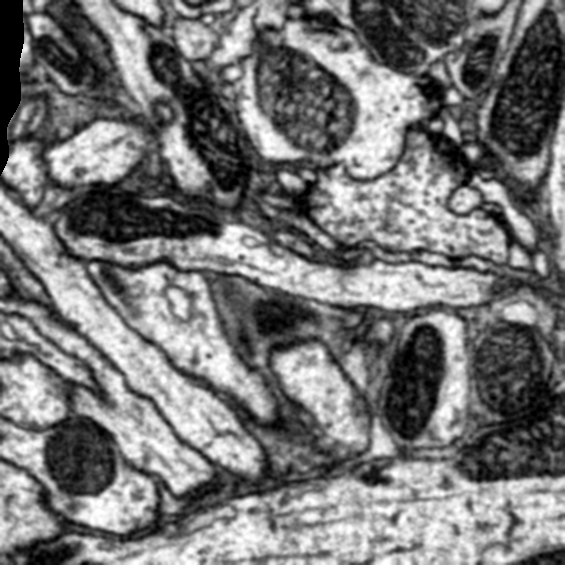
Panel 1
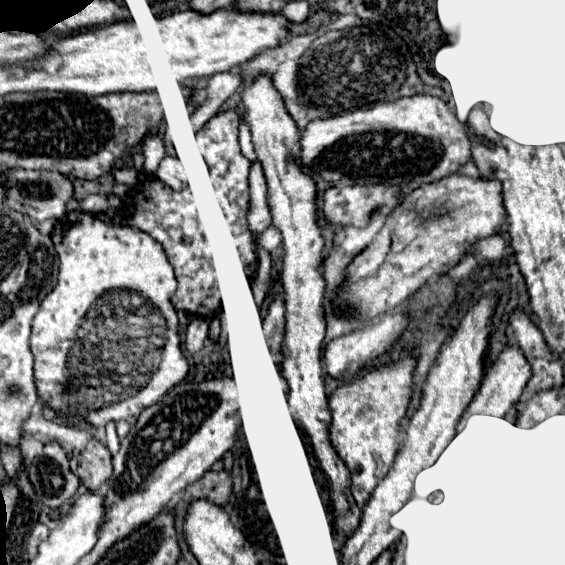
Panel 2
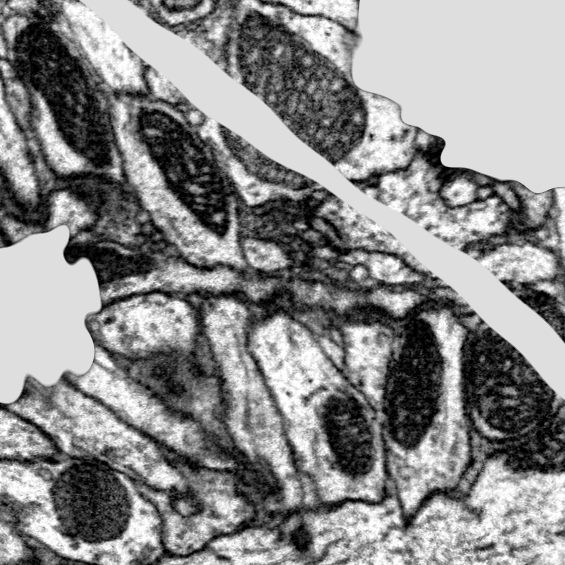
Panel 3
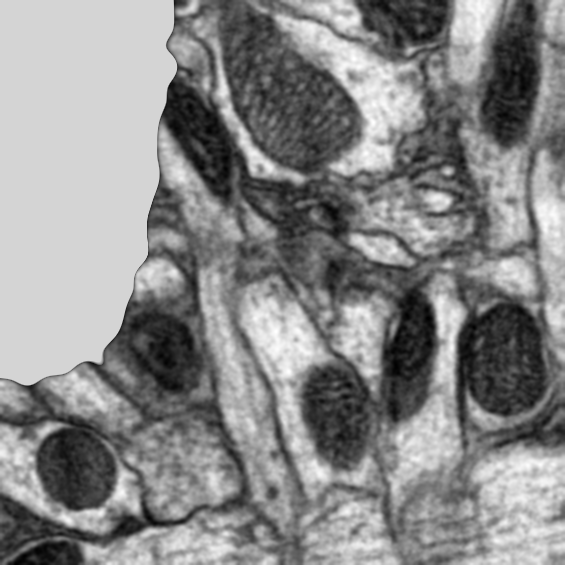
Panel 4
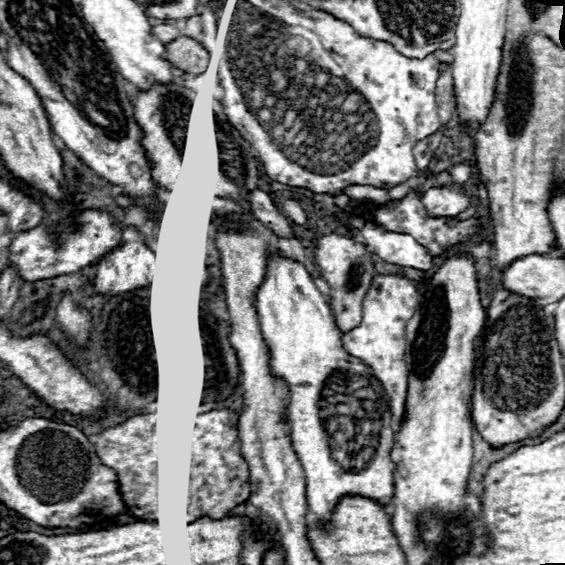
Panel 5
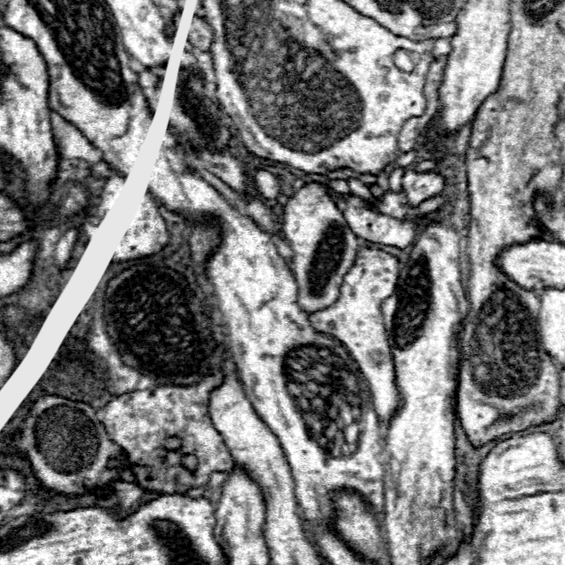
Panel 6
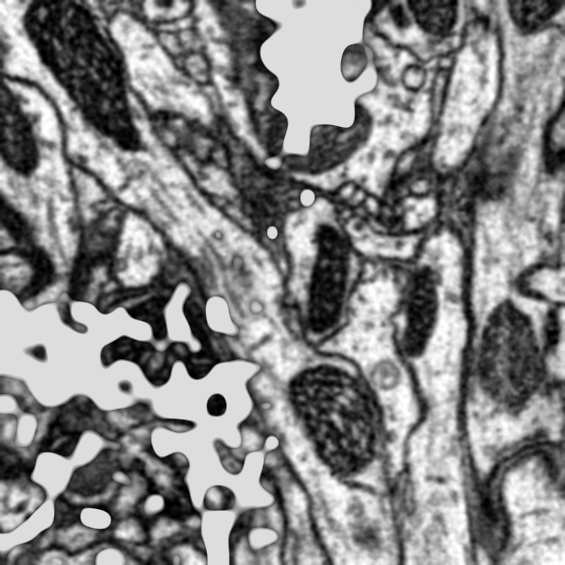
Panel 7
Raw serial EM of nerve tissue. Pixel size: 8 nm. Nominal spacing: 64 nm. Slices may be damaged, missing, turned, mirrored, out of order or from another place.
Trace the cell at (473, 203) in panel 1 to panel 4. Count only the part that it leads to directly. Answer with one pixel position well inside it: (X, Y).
(431, 200)

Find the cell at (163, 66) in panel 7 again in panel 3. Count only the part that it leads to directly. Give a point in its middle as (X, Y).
(110, 50)

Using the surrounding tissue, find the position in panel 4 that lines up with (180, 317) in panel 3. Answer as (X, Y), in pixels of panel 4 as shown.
(176, 287)

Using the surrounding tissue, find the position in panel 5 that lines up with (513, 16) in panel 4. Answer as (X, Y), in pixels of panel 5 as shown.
(516, 16)

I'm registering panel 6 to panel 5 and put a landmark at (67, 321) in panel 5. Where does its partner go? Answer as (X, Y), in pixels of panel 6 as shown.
(47, 281)

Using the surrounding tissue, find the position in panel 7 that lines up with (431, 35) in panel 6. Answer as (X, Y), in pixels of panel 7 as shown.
(437, 50)

